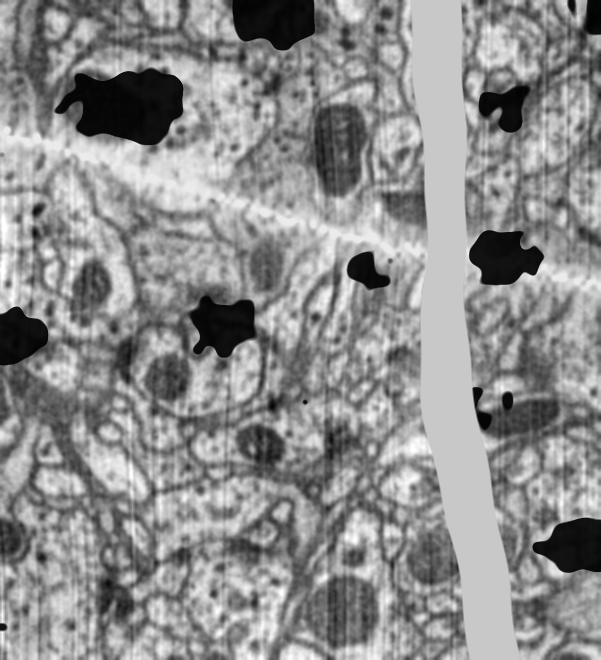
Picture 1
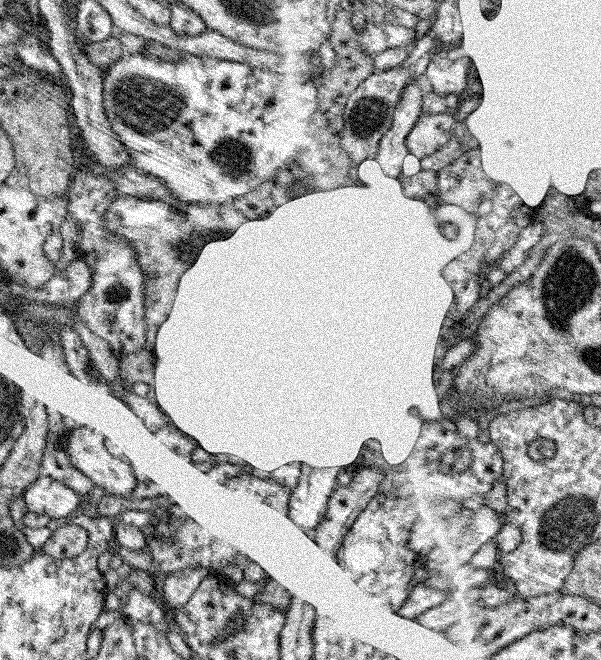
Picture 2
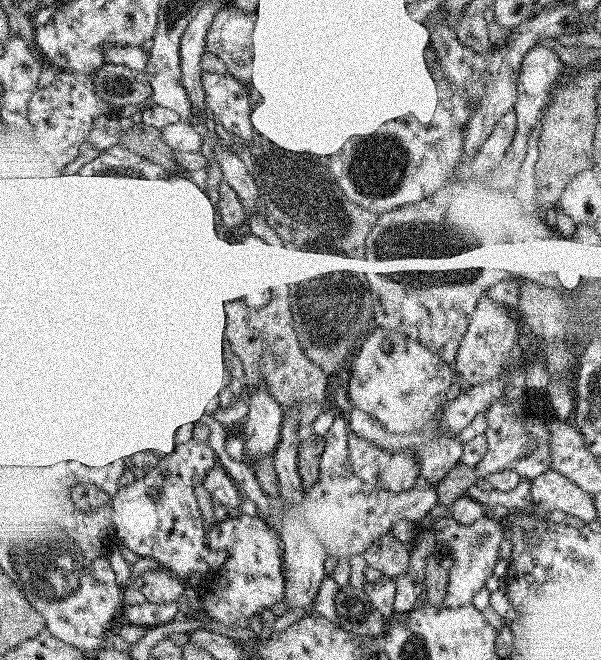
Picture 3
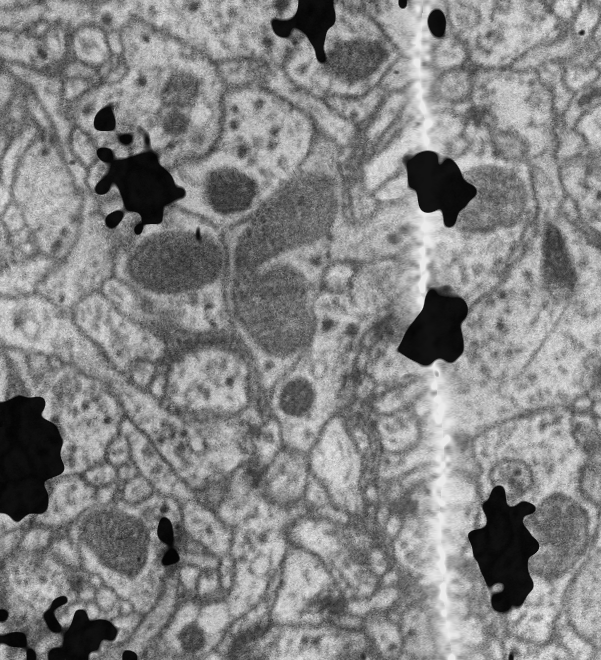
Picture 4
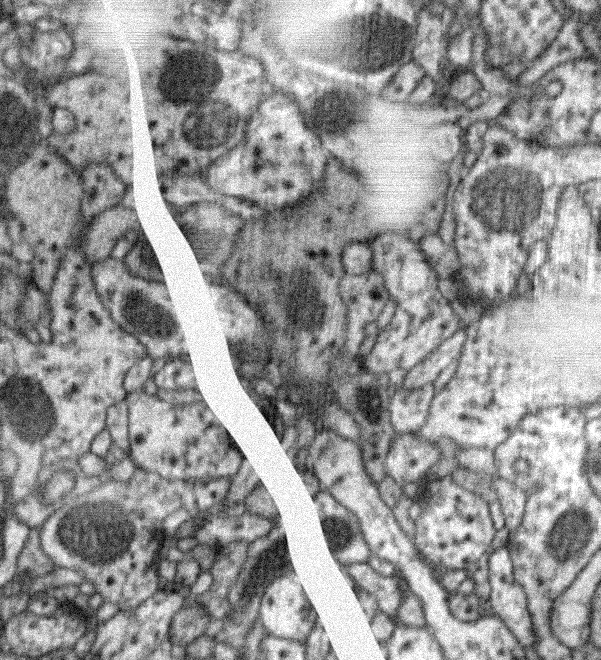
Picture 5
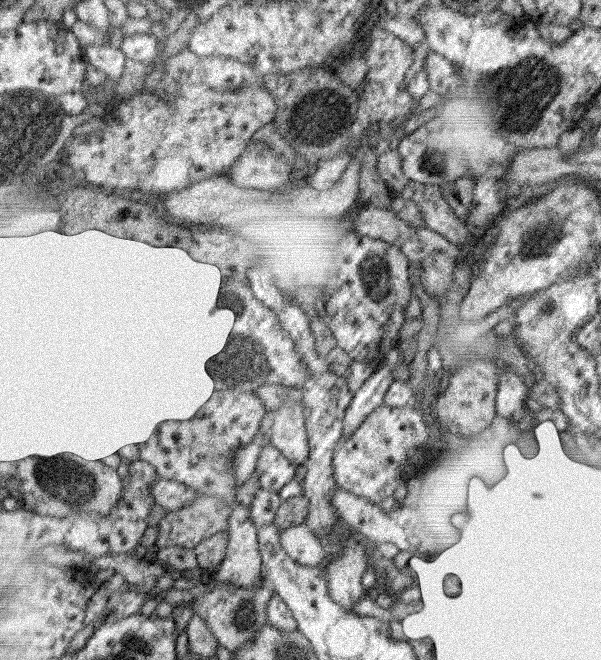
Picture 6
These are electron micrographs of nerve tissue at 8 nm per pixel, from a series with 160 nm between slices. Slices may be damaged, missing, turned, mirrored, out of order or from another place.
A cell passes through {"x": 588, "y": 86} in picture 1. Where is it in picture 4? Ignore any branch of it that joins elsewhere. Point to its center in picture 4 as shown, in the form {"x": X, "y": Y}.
{"x": 554, "y": 328}

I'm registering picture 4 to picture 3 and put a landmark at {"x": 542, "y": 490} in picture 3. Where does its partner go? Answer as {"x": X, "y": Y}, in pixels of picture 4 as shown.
{"x": 58, "y": 491}

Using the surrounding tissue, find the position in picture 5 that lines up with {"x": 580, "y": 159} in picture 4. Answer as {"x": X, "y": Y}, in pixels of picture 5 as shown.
{"x": 597, "y": 163}

